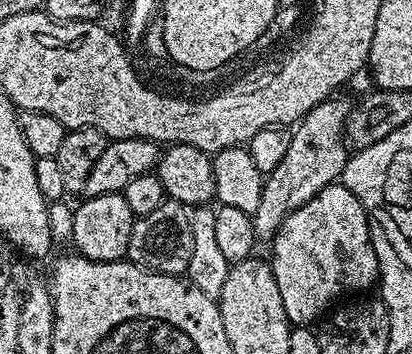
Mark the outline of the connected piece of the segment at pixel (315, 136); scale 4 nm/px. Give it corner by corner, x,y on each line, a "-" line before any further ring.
331,96
309,110
302,121
293,127
288,144
288,153
280,160
277,168
265,175
260,192
260,208
252,216
254,237
259,243
273,243
280,224
296,208
308,204
325,186
333,186
341,179
346,159
348,143
346,140
346,117
350,115
351,103
339,96

